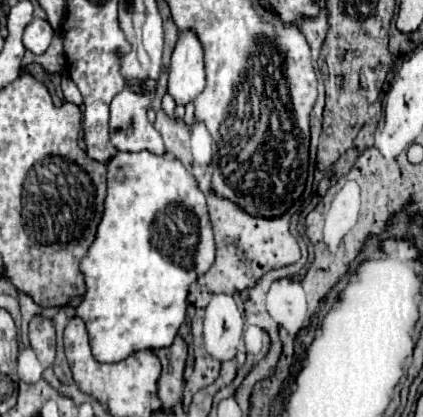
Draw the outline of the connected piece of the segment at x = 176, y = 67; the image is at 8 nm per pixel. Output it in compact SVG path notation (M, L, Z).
M183 30L175 44L169 66L169 94L177 104L193 102L205 88L203 50L193 30Z

